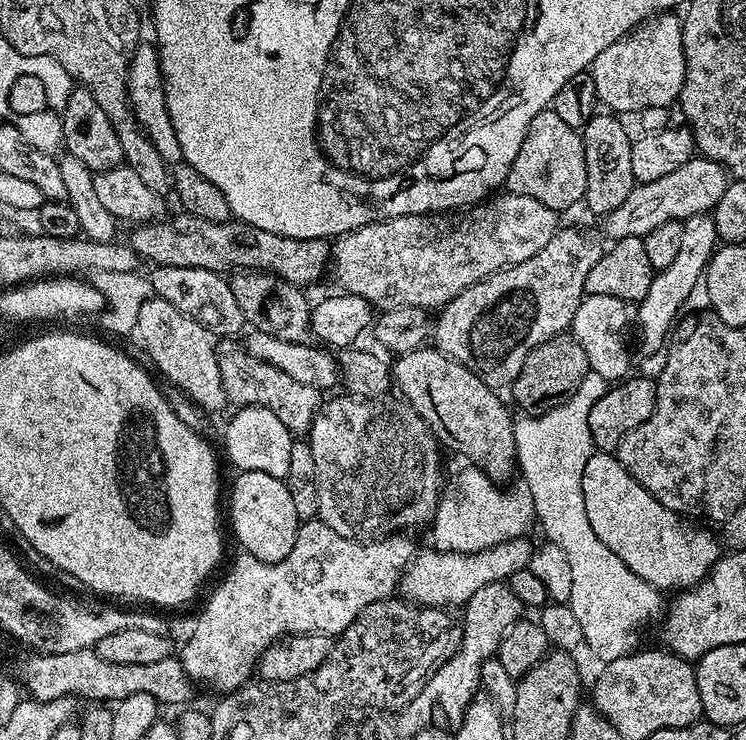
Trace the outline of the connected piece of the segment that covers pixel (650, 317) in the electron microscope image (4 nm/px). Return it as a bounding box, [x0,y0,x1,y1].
[638,215,718,353]

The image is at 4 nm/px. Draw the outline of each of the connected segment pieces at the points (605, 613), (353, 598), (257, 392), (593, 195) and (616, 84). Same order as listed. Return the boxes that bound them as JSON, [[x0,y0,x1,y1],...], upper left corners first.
[[512,370,662,662],[178,518,414,694],[216,338,322,434],[582,114,637,218],[590,11,686,114]]

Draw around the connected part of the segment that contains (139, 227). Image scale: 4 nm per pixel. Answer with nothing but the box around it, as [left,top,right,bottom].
[130,214,330,290]

